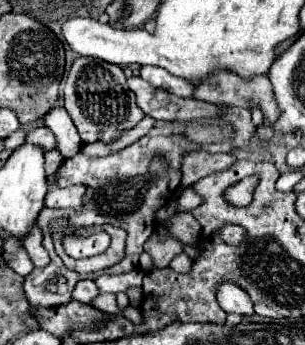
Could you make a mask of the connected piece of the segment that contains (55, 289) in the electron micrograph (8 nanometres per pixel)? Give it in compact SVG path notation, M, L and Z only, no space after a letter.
M41 221L41 231L47 233L43 237L43 247L49 251L51 255L51 263L43 269L33 269L31 275L25 277L25 295L27 295L27 301L31 305L31 311L35 309L51 309L51 307L61 307L61 305L67 305L73 297L73 287L77 281L81 279L97 279L101 273L105 271L99 271L99 273L75 273L71 269L67 269L63 265L63 261L59 259L59 255L55 253L53 249L53 241L51 241L51 235L49 235L49 227L47 223Z

